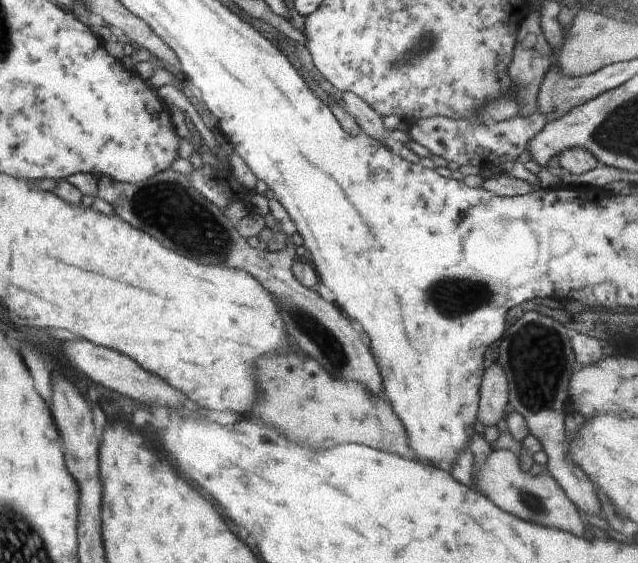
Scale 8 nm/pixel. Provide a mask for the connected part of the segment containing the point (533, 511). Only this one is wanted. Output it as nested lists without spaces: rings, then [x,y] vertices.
[[[509,450],[491,451],[484,460],[478,461],[477,467],[474,466],[472,478],[478,487],[478,492],[482,493],[490,502],[493,502],[498,508],[501,508],[508,514],[517,516],[522,520],[532,521],[544,527],[554,527],[563,531],[570,531],[579,537],[582,537],[583,532],[587,529],[586,524],[584,524],[586,518],[581,512],[578,513],[577,506],[560,489],[555,478],[550,476],[545,470],[539,475],[532,475],[529,470],[522,469],[518,456]]]

